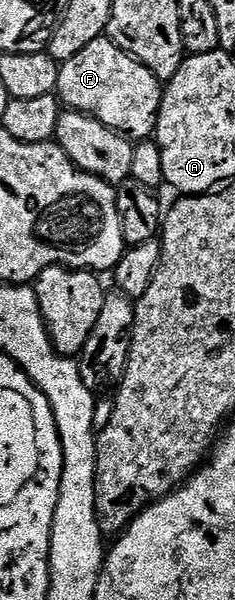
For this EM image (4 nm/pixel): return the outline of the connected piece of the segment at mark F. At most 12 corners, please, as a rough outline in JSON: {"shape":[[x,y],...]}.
{"shape":[[108,38],[61,61],[56,95],[131,142],[163,81]]}

